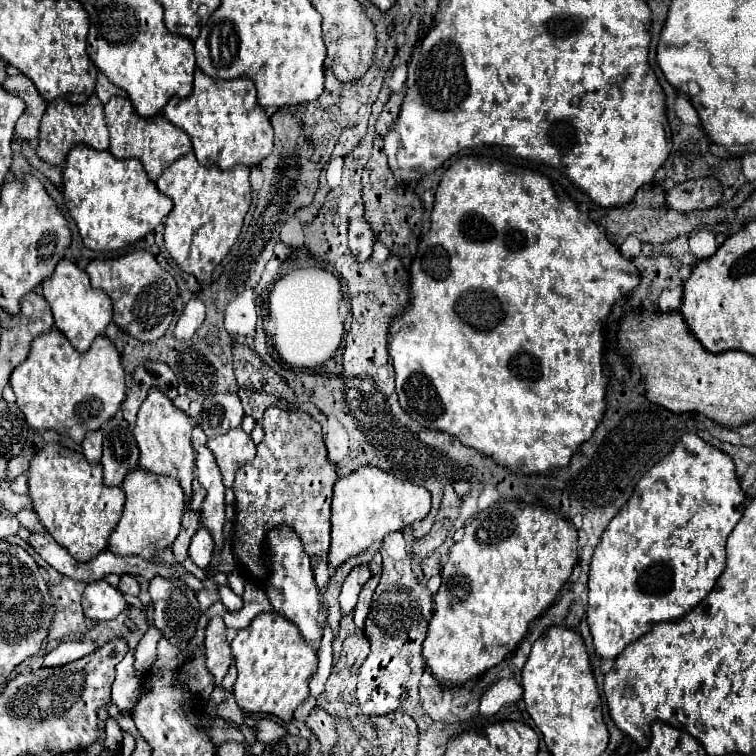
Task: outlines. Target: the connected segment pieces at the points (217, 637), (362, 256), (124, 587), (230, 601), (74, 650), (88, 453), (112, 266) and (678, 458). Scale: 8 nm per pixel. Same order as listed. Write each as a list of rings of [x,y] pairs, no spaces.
[[[215,616],[209,620],[209,624],[205,628],[203,645],[205,647],[206,666],[215,678],[215,686],[219,686],[223,676],[227,674],[231,660],[233,660],[231,648],[225,640],[225,624],[223,624],[221,616]]]
[[[365,218],[351,220],[351,226],[349,226],[349,248],[351,248],[351,252],[353,252],[357,262],[369,260],[373,244],[375,244],[375,238],[373,238],[371,228],[367,226]]]
[[[123,574],[121,582],[119,582],[119,590],[125,592],[125,594],[139,596],[139,582],[137,582],[137,578],[131,576],[131,574]]]
[[[219,586],[219,594],[221,594],[221,602],[225,604],[225,608],[227,608],[229,612],[241,610],[243,600],[241,600],[241,596],[237,596],[229,586]]]
[[[63,642],[57,648],[53,648],[45,660],[43,660],[43,668],[53,668],[53,666],[63,666],[69,664],[73,660],[79,660],[87,654],[91,654],[97,646],[93,642]]]
[[[101,430],[85,434],[85,440],[81,442],[81,446],[83,446],[83,454],[85,454],[85,458],[89,462],[99,462],[99,458],[101,458],[101,442],[103,442]]]
[[[135,250],[117,258],[95,258],[85,270],[91,278],[91,286],[105,290],[111,298],[113,322],[121,330],[141,342],[155,342],[167,332],[175,314],[175,298],[179,296],[177,282],[159,266],[151,252]]]
[[[685,434],[677,446],[671,450],[669,456],[665,456],[659,464],[655,464],[635,486],[633,496],[629,498],[629,502],[625,504],[623,510],[619,510],[619,514],[609,522],[607,530],[601,536],[601,544],[595,548],[593,560],[591,560],[591,572],[589,572],[589,606],[587,606],[587,624],[593,636],[593,646],[595,646],[595,654],[599,658],[605,660],[615,660],[625,646],[629,646],[631,642],[635,642],[637,638],[641,638],[643,634],[649,632],[649,628],[657,622],[677,622],[679,618],[683,618],[689,610],[693,610],[715,586],[717,578],[721,576],[723,568],[725,568],[725,540],[729,536],[729,532],[735,528],[735,524],[739,522],[741,514],[743,514],[743,500],[745,494],[739,486],[739,480],[735,476],[735,466],[731,462],[731,458],[727,454],[723,454],[721,450],[717,450],[715,446],[703,442],[697,434]]]

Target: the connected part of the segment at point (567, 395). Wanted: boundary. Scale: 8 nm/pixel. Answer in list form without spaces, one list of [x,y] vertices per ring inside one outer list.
[[[464,155],[461,158],[457,158],[449,170],[443,174],[443,180],[437,188],[437,194],[435,194],[435,208],[431,212],[431,228],[429,232],[423,236],[421,244],[419,244],[419,250],[417,250],[417,256],[411,264],[411,270],[409,270],[409,280],[411,280],[411,306],[407,308],[407,314],[403,314],[403,318],[397,318],[393,324],[391,324],[391,330],[389,330],[389,354],[391,354],[391,360],[393,360],[393,368],[395,368],[395,384],[397,384],[397,394],[399,394],[399,402],[403,406],[403,410],[413,418],[417,420],[421,426],[429,428],[429,430],[439,430],[439,432],[445,432],[445,434],[451,434],[451,436],[457,436],[461,440],[461,444],[469,446],[469,448],[475,448],[477,452],[493,458],[499,466],[507,466],[513,474],[553,474],[557,468],[563,468],[567,466],[567,462],[571,460],[571,456],[575,454],[575,450],[587,442],[587,438],[591,438],[595,426],[601,422],[603,414],[605,414],[605,390],[607,390],[607,382],[609,382],[609,376],[605,374],[603,370],[603,344],[605,344],[605,336],[603,336],[603,320],[609,318],[611,314],[611,308],[613,304],[627,296],[639,282],[641,282],[641,276],[637,272],[637,268],[633,266],[631,260],[623,258],[621,252],[607,240],[607,236],[597,228],[595,222],[591,222],[589,218],[585,218],[577,204],[561,190],[557,188],[549,178],[537,174],[537,172],[531,172],[527,168],[521,168],[521,166],[515,166],[515,164],[507,164],[507,162],[501,162],[488,157],[477,155]]]

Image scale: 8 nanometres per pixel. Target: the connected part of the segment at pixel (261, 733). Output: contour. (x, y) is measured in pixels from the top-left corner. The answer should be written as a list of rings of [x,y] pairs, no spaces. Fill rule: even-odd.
[[[261,718],[257,722],[255,730],[257,730],[257,740],[259,742],[265,742],[265,744],[269,744],[273,740],[281,740],[281,738],[285,738],[289,734],[281,724],[273,722],[271,718]]]

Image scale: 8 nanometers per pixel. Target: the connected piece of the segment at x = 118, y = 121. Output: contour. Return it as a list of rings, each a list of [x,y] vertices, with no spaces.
[[[113,96],[107,104],[105,104],[105,122],[111,134],[111,148],[109,152],[115,158],[137,158],[143,162],[145,172],[149,174],[149,178],[155,182],[159,178],[159,174],[177,158],[181,158],[183,154],[187,154],[191,150],[191,140],[187,134],[183,134],[181,128],[177,128],[175,124],[167,122],[165,116],[155,116],[155,118],[143,118],[135,112],[133,104],[129,102],[129,98],[121,98],[121,96]]]

